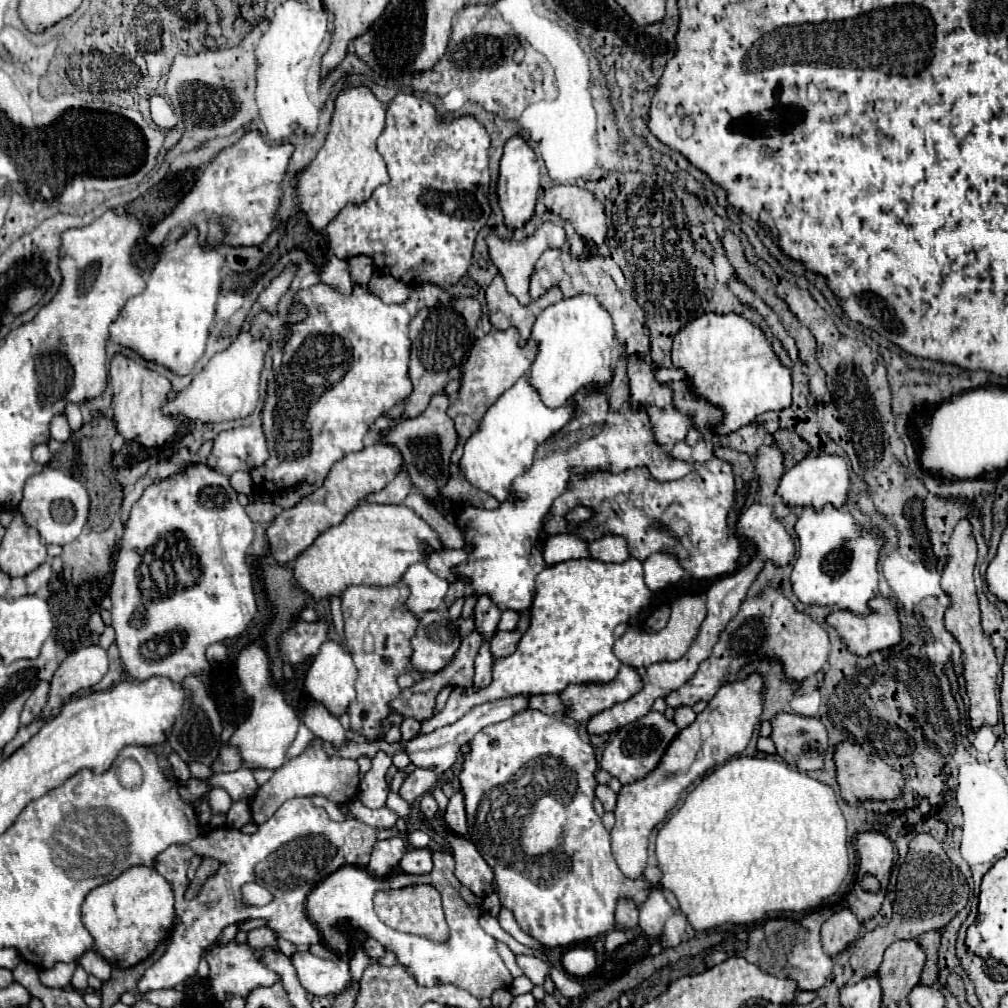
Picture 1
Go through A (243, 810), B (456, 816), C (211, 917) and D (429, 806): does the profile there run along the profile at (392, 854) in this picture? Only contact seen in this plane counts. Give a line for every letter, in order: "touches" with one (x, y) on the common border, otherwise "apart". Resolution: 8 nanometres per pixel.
A: apart
B: apart
C: touches (370, 853)
D: apart

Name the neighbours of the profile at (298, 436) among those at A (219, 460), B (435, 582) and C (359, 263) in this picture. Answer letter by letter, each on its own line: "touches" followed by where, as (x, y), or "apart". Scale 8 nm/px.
A: touches (267, 448)
B: apart
C: touches (360, 284)

